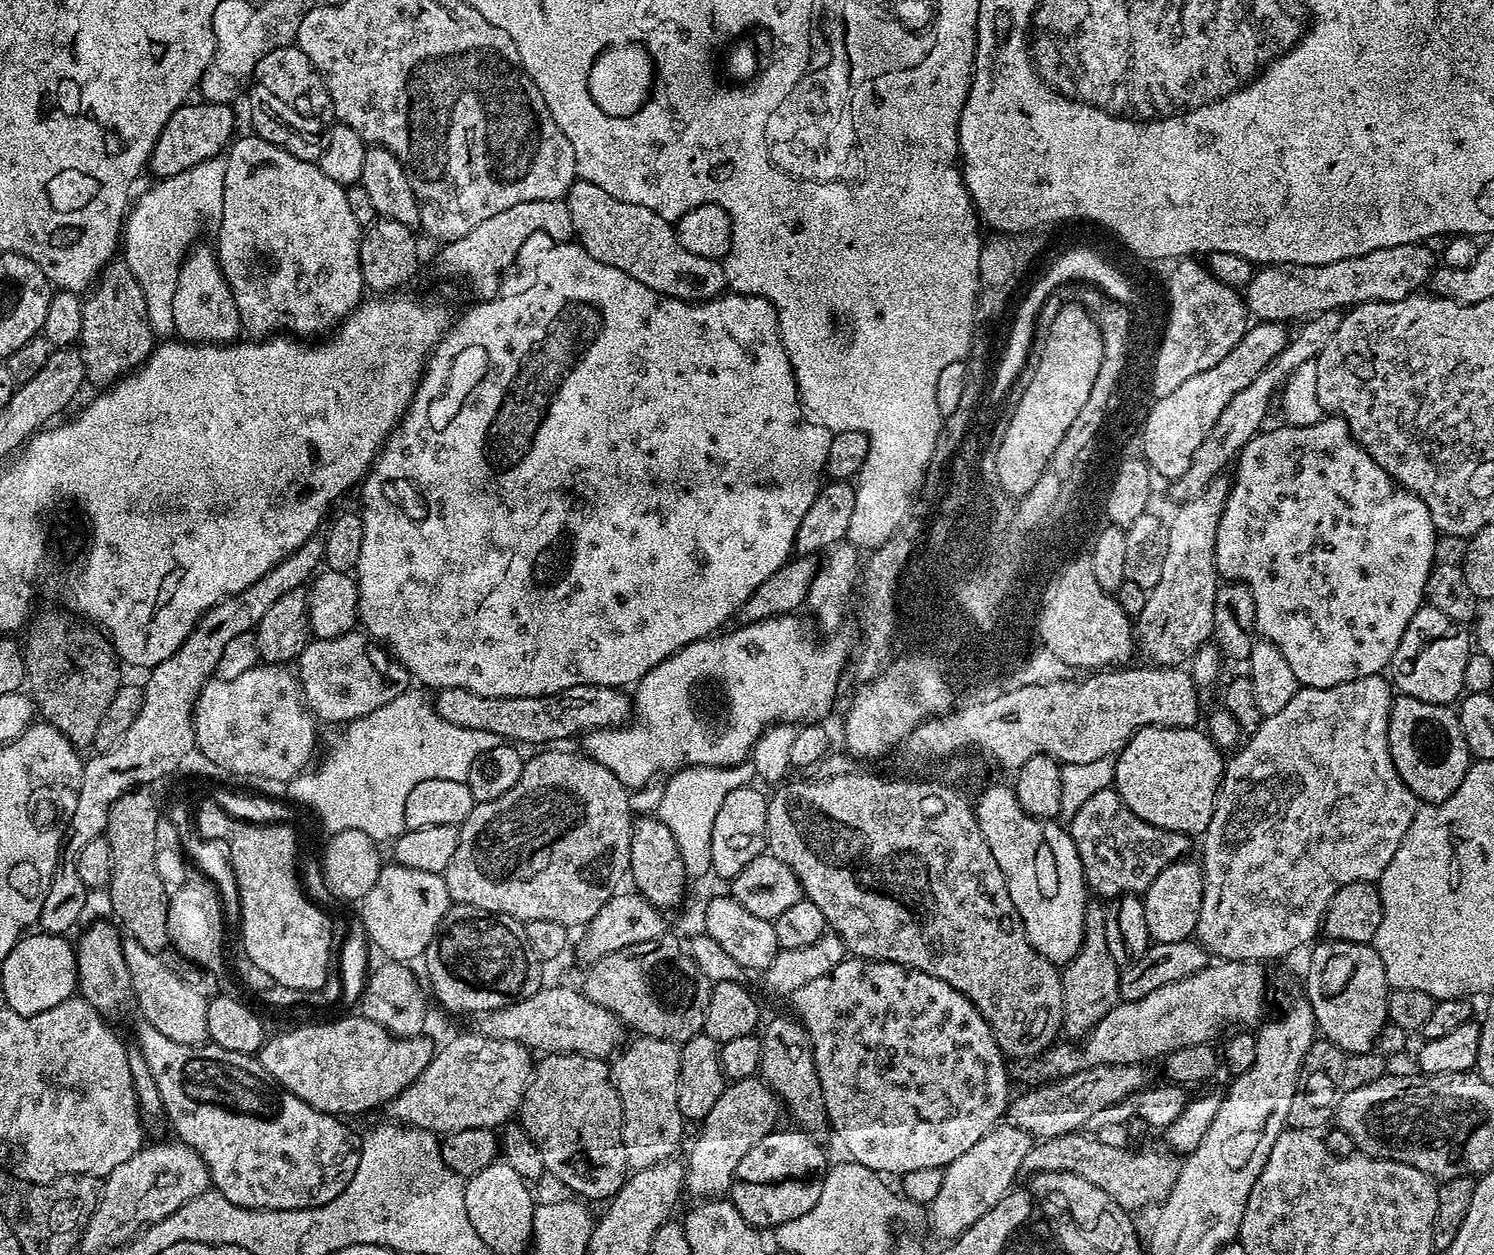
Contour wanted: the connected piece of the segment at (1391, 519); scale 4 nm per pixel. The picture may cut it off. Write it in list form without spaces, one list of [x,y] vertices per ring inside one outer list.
[[[1329,415],[1313,424],[1293,424],[1284,428],[1272,428],[1256,433],[1250,442],[1244,444],[1234,461],[1236,477],[1231,477],[1226,506],[1218,522],[1218,534],[1214,542],[1214,562],[1217,577],[1228,582],[1239,582],[1247,586],[1254,596],[1256,607],[1256,631],[1263,639],[1270,641],[1278,650],[1282,650],[1294,678],[1306,688],[1329,688],[1342,682],[1356,680],[1360,676],[1375,676],[1383,673],[1394,658],[1394,650],[1406,639],[1406,633],[1412,627],[1414,614],[1425,603],[1426,578],[1437,559],[1436,545],[1438,533],[1426,510],[1426,502],[1413,492],[1400,487],[1392,477],[1386,474],[1370,454],[1348,432],[1348,423],[1339,416]]]

